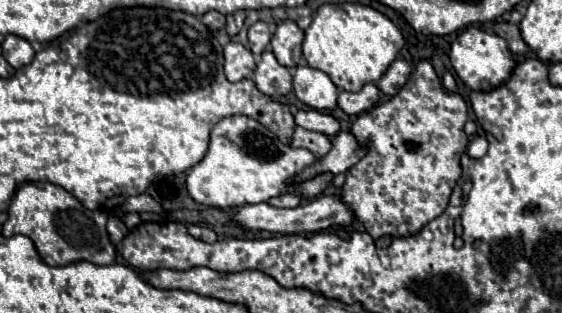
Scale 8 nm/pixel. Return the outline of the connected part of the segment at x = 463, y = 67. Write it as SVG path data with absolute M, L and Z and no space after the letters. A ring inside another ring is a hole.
M467 27L459 33L459 37L451 45L449 59L459 79L473 91L491 91L493 87L499 87L501 83L505 83L505 79L509 79L515 67L515 59L505 39L501 39L495 33L485 33L479 27Z

